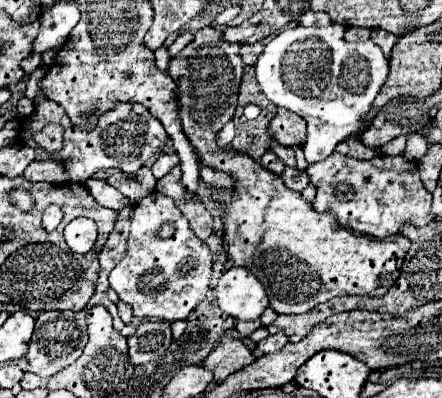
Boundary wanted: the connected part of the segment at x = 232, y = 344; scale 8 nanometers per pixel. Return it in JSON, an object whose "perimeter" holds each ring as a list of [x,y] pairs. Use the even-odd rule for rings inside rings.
{"perimeter":[[[222,338],[222,342],[206,356],[204,366],[214,374],[214,382],[224,382],[232,372],[252,364],[256,358],[248,346],[236,338]]]}

